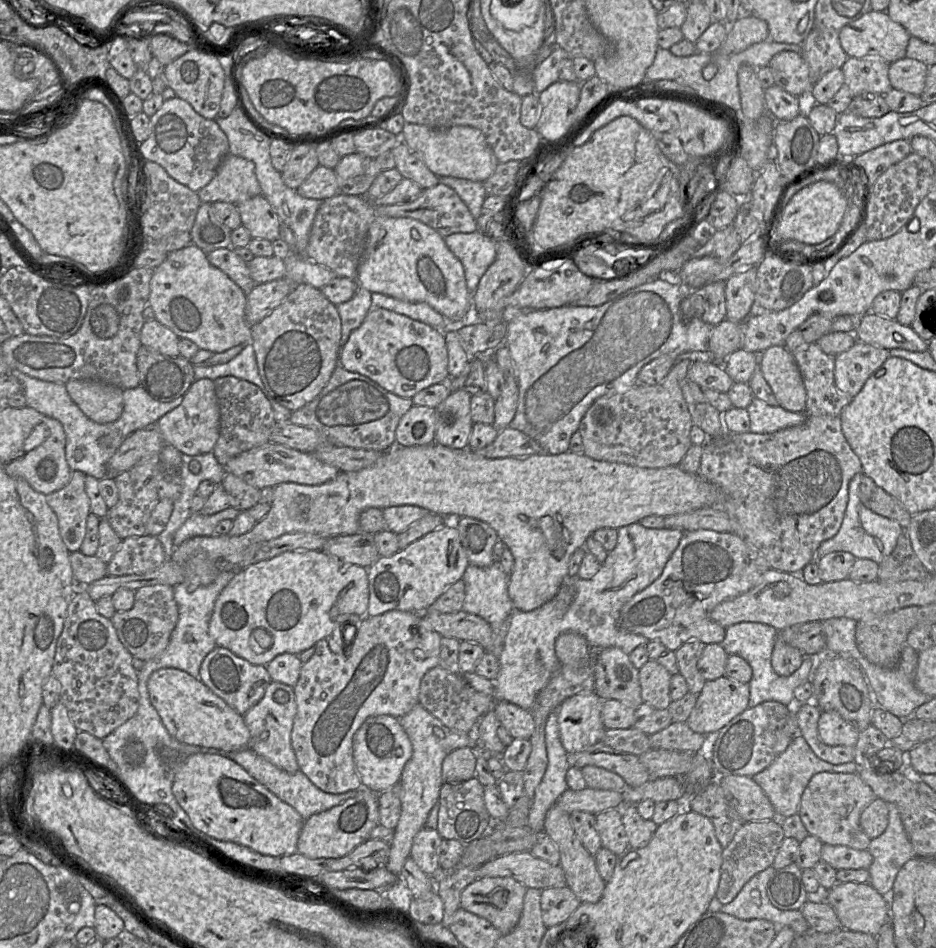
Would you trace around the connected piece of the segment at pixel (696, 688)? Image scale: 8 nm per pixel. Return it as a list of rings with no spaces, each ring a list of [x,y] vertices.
[[[698,640],[683,643],[675,651],[679,673],[685,678],[689,691],[698,695],[706,680],[700,674],[697,663],[706,644]]]

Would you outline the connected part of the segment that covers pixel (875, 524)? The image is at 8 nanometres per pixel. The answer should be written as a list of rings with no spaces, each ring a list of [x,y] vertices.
[[[860,472],[851,479],[848,487],[848,504],[842,525],[832,538],[819,546],[816,551],[816,560],[812,562],[817,562],[819,558],[831,552],[845,551],[853,554],[856,559],[870,559],[880,564],[895,549],[902,527],[897,521],[881,516],[864,506],[859,497],[859,487],[863,477],[864,473]]]

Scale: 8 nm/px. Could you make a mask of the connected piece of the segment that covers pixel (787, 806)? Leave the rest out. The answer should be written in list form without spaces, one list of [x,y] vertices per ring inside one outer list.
[[[797,734],[790,745],[771,764],[752,779],[762,788],[770,800],[778,819],[799,813],[802,794],[810,779],[820,772],[857,773],[858,765],[853,762],[830,764],[818,758],[803,736]]]

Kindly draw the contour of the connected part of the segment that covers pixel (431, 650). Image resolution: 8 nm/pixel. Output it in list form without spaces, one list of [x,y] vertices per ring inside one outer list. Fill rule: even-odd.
[[[391,610],[373,617],[364,616],[354,640],[349,646],[346,647],[344,653],[342,654],[333,653],[329,649],[326,638],[316,643],[314,646],[315,652],[313,656],[307,662],[302,664],[299,679],[293,687],[297,704],[297,713],[294,718],[291,732],[291,744],[299,765],[299,770],[301,770],[315,786],[330,794],[342,794],[362,787],[353,758],[354,734],[369,717],[389,715],[399,719],[411,711],[412,708],[419,703],[418,695],[423,676],[427,671],[439,665],[441,638],[442,636],[439,633],[433,630],[428,630],[422,625],[421,613]]]

